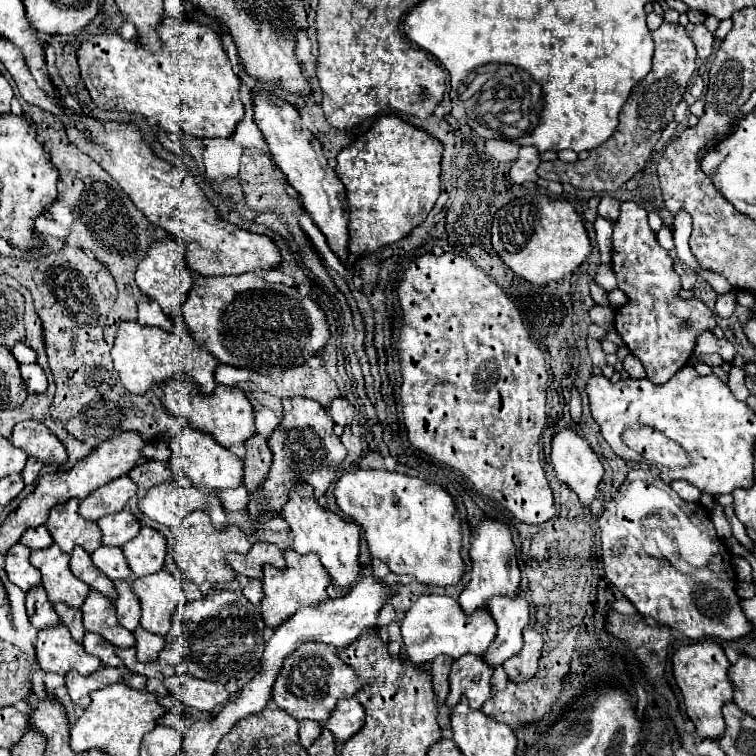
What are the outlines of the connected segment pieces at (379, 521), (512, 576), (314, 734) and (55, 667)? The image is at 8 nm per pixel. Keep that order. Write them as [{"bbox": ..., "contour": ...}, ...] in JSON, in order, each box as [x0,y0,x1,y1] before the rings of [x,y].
[{"bbox":[334,470,464,586],"contour":[[[354,470],[354,472],[348,472],[344,474],[338,482],[336,482],[336,488],[334,488],[334,494],[336,494],[336,504],[338,508],[344,512],[346,518],[350,518],[354,524],[362,526],[364,528],[364,536],[366,536],[366,542],[368,542],[368,548],[370,548],[370,554],[382,562],[388,564],[388,568],[394,572],[394,574],[408,574],[412,578],[416,578],[418,582],[426,584],[426,586],[452,586],[452,584],[458,584],[464,576],[464,560],[462,560],[462,526],[460,526],[460,516],[456,514],[456,506],[454,506],[454,500],[452,496],[440,488],[440,486],[434,486],[434,484],[426,484],[422,482],[420,478],[410,478],[410,476],[404,476],[404,474],[398,474],[398,472],[388,472],[388,470]]]},{"bbox":[458,520,520,614],"contour":[[[496,520],[480,522],[480,526],[476,526],[472,534],[470,556],[472,556],[472,580],[458,598],[458,604],[464,610],[464,614],[472,614],[480,608],[486,608],[494,596],[508,598],[520,596],[520,570],[516,562],[516,548],[512,544],[512,536],[506,524]]]},{"bbox":[272,642,360,748],"contour":[[[310,642],[308,646],[298,648],[290,658],[286,658],[282,666],[282,674],[278,674],[278,682],[272,690],[272,700],[278,704],[280,710],[288,712],[296,720],[316,720],[316,722],[300,722],[300,744],[308,748],[322,732],[322,726],[338,700],[352,698],[360,690],[360,682],[350,670],[348,664],[344,664],[338,656],[338,650],[334,646]]]},{"bbox":[36,624,100,676],"contour":[[[62,624],[38,632],[36,658],[44,672],[56,672],[60,676],[66,676],[70,670],[76,670],[82,676],[90,676],[100,666],[100,660],[86,654],[82,644],[74,642]]]}]

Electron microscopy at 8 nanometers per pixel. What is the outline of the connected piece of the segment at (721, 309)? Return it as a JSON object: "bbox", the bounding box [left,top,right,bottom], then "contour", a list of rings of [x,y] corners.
{"bbox":[714,290,738,318],"contour":[[[734,290],[734,292],[730,292],[730,294],[720,294],[720,296],[718,296],[714,312],[716,312],[720,318],[732,316],[734,306],[736,306],[736,294],[738,294],[738,290]]]}

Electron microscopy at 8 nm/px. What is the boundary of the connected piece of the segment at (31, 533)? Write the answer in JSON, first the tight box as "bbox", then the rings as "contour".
{"bbox":[20,526,52,550],"contour":[[[38,526],[38,528],[26,530],[26,534],[22,534],[20,544],[28,546],[30,550],[42,550],[42,548],[52,546],[52,536],[50,536],[50,532],[46,530],[46,526]]]}

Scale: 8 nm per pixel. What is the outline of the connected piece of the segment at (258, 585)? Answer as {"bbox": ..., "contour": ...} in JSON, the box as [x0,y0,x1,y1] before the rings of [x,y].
{"bbox":[242,580,262,604],"contour":[[[250,580],[244,588],[242,588],[246,600],[250,600],[252,604],[260,604],[262,600],[262,582],[260,580]]]}

